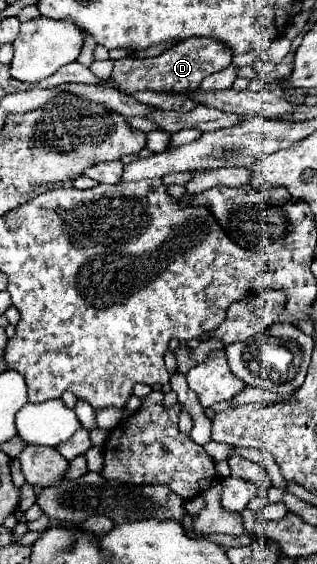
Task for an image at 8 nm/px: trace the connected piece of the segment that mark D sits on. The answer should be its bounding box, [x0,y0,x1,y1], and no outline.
[112,38,232,94]

